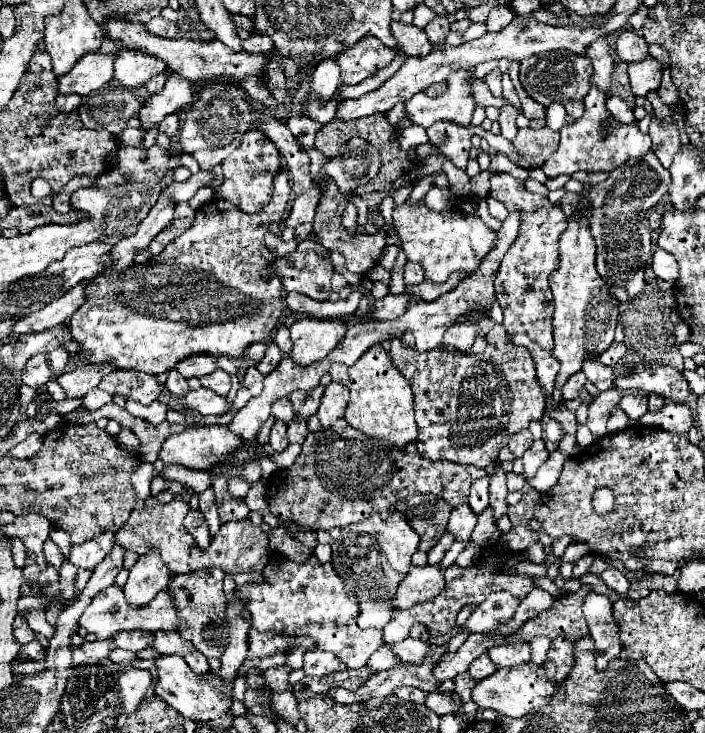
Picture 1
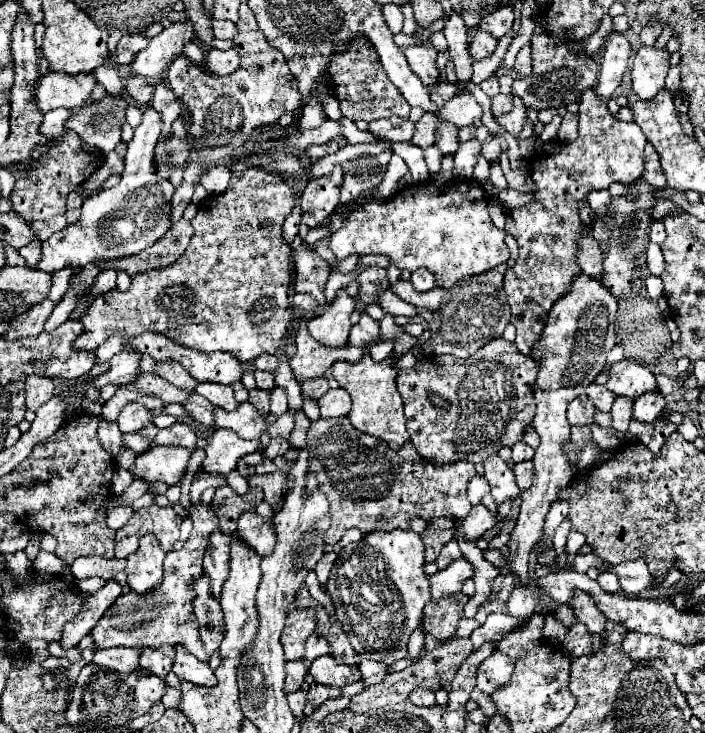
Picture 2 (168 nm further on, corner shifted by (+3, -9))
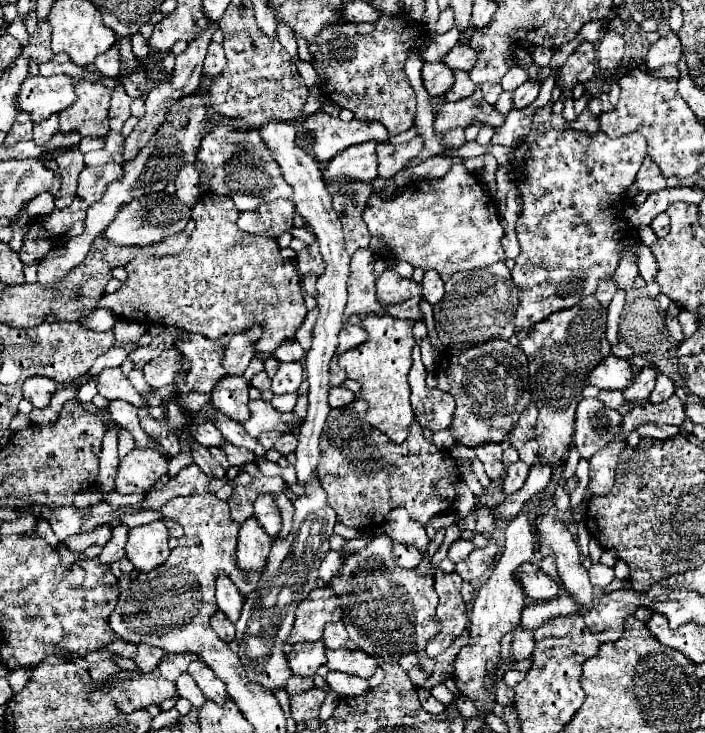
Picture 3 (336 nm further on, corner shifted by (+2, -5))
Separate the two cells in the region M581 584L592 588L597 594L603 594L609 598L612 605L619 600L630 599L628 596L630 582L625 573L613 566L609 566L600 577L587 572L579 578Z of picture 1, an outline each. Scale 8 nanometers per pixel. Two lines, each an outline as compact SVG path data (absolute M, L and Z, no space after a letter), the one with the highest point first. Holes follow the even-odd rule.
M609 566L609 568L600 575L600 578L608 588L611 588L612 591L616 591L616 595L628 595L630 582L621 570Z
M591 572L585 573L584 576L579 578L579 580L581 584L588 586L588 588L592 588L592 591L596 592L597 594L603 594L604 596L607 596L612 605L615 605L615 603L619 600L630 599L628 595L616 595L616 591L612 591L611 588L608 588L608 586L604 584L603 580L601 580L599 576L596 576Z

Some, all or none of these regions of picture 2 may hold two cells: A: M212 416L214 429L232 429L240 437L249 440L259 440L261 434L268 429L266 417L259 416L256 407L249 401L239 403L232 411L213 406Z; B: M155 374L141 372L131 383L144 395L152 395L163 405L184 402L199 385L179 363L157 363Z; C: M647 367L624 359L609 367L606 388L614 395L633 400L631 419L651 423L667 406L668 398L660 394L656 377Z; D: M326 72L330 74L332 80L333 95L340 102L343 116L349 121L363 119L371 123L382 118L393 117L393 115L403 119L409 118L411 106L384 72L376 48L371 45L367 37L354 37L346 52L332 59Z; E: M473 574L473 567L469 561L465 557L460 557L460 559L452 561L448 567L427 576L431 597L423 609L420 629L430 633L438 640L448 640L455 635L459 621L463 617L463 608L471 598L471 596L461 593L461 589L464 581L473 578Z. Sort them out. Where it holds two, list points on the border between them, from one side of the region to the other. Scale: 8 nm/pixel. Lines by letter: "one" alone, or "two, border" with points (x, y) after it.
A: one
B: two, border (154, 374), (158, 374), (177, 387), (187, 390), (190, 394)
C: two, border (659, 394), (645, 392), (633, 400)
D: one
E: two, border (460, 592), (458, 591), (450, 596), (429, 602)

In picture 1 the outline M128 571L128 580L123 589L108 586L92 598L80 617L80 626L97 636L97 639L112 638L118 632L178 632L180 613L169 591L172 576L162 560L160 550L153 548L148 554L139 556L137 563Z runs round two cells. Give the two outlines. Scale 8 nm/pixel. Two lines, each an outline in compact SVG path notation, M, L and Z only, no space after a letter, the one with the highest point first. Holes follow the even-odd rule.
M156 548L149 550L148 554L139 556L137 563L128 571L128 580L122 590L123 593L125 593L130 607L143 607L143 605L148 604L154 596L158 596L158 592L169 590L172 576L169 567L167 564L164 564L162 560L160 550Z
M108 586L99 594L92 598L83 611L79 624L91 632L97 639L112 638L118 632L145 631L179 631L179 609L176 608L175 601L172 599L172 592L161 591L158 596L154 596L148 604L143 607L130 607L123 590L119 586Z

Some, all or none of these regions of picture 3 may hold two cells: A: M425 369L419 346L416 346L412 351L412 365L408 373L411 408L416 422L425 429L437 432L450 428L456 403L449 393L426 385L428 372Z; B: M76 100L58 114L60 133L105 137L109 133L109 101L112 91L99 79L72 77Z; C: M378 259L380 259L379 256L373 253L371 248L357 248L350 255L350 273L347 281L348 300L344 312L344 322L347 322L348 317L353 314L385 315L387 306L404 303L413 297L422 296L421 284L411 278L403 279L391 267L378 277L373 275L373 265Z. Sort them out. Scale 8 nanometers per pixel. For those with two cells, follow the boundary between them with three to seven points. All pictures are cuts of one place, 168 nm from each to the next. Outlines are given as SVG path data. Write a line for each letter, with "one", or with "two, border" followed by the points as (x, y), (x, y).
A: one
B: one
C: two, border (377, 277), (375, 280), (375, 299), (385, 310)

